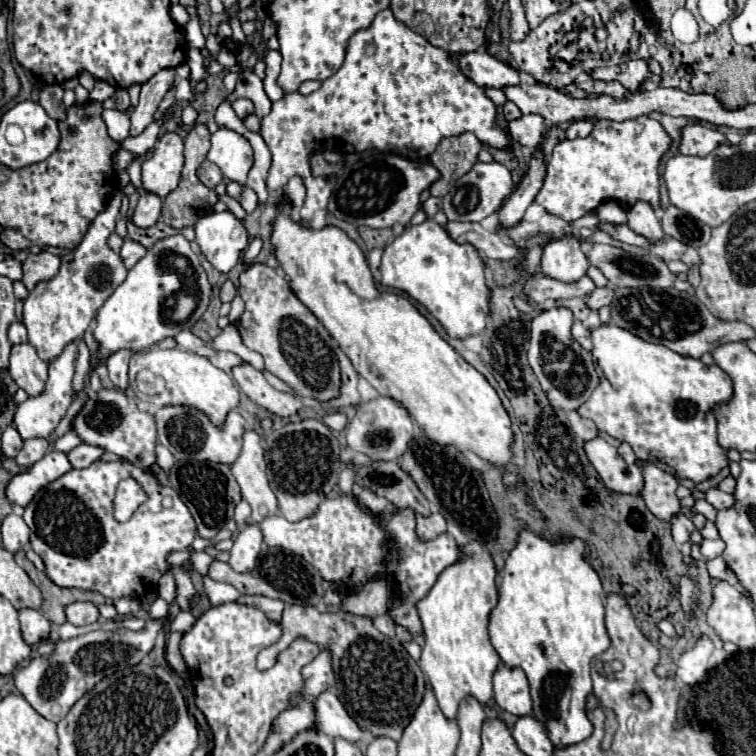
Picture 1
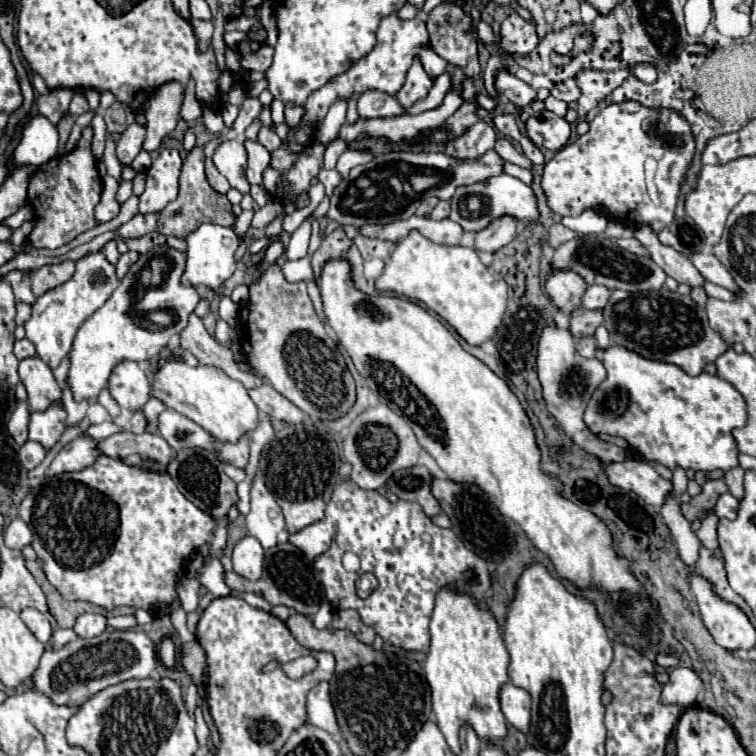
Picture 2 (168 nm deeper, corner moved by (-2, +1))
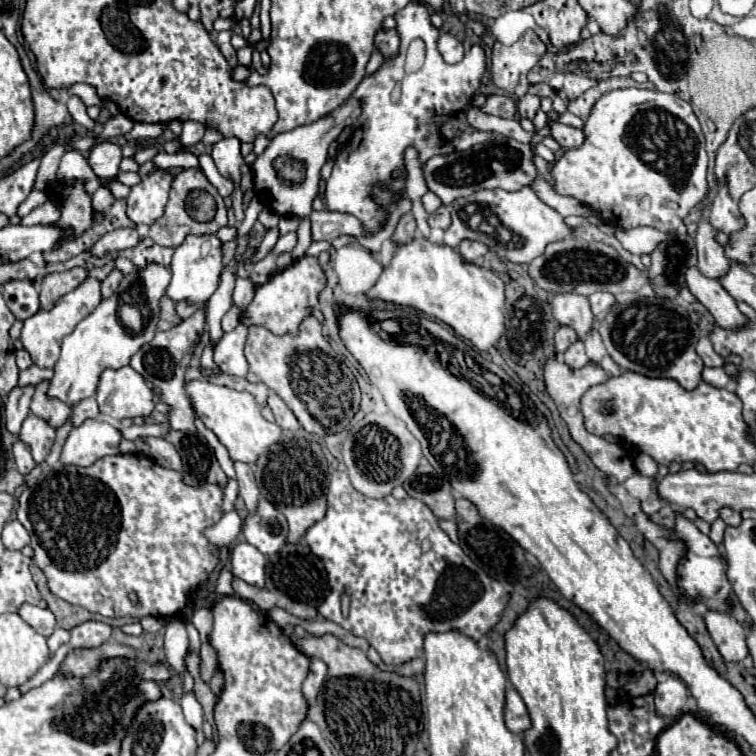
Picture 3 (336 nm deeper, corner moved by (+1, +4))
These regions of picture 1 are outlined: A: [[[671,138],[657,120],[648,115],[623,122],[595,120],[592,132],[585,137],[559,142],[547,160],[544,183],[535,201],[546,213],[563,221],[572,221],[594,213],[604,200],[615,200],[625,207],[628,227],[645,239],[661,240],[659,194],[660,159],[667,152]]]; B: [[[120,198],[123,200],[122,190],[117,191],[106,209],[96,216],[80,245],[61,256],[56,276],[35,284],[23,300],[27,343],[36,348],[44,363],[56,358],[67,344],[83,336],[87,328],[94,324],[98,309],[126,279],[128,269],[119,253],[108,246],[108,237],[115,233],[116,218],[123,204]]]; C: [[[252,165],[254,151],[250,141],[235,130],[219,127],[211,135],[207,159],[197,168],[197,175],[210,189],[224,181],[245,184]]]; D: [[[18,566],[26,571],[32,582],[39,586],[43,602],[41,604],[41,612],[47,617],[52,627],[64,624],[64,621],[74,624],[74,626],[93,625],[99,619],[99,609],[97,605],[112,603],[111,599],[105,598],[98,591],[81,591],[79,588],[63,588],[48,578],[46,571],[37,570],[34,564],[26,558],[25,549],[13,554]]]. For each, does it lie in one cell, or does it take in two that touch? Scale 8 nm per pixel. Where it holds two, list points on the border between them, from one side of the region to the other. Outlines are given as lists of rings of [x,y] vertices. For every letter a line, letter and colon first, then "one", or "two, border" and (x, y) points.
A: two, border (625, 207), (641, 199), (647, 201), (659, 212)
B: one
C: two, border (207, 159), (221, 171), (226, 180)
D: two, border (96, 605), (89, 601), (78, 600), (70, 602), (64, 608), (67, 620)

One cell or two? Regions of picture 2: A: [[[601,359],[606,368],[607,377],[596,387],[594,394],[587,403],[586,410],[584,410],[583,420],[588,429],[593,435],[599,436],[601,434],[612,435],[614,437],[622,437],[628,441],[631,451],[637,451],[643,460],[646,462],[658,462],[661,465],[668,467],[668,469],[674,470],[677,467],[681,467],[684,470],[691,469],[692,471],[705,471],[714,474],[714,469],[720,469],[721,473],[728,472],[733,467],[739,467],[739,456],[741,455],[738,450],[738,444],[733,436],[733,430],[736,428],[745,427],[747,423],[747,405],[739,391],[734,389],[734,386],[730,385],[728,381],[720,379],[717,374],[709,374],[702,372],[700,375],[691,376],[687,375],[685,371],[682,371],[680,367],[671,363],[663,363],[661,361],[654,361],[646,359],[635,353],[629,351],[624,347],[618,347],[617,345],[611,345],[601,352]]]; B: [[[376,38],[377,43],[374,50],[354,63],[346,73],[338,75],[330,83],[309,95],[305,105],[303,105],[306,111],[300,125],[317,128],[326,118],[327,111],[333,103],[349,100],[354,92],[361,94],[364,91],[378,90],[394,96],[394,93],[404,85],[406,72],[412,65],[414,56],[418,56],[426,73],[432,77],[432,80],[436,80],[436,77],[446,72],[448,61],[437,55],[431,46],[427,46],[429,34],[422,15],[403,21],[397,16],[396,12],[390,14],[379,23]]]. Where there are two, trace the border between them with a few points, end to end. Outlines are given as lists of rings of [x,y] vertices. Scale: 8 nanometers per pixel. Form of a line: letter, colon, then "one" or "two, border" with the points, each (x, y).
A: one
B: one

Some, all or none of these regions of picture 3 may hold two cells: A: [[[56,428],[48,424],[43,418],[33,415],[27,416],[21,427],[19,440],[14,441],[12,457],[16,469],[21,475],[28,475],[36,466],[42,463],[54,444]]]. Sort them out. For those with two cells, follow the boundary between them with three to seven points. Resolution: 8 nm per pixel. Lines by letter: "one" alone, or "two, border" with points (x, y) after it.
A: two, border (19, 439), (28, 447), (32, 458), (36, 462)

